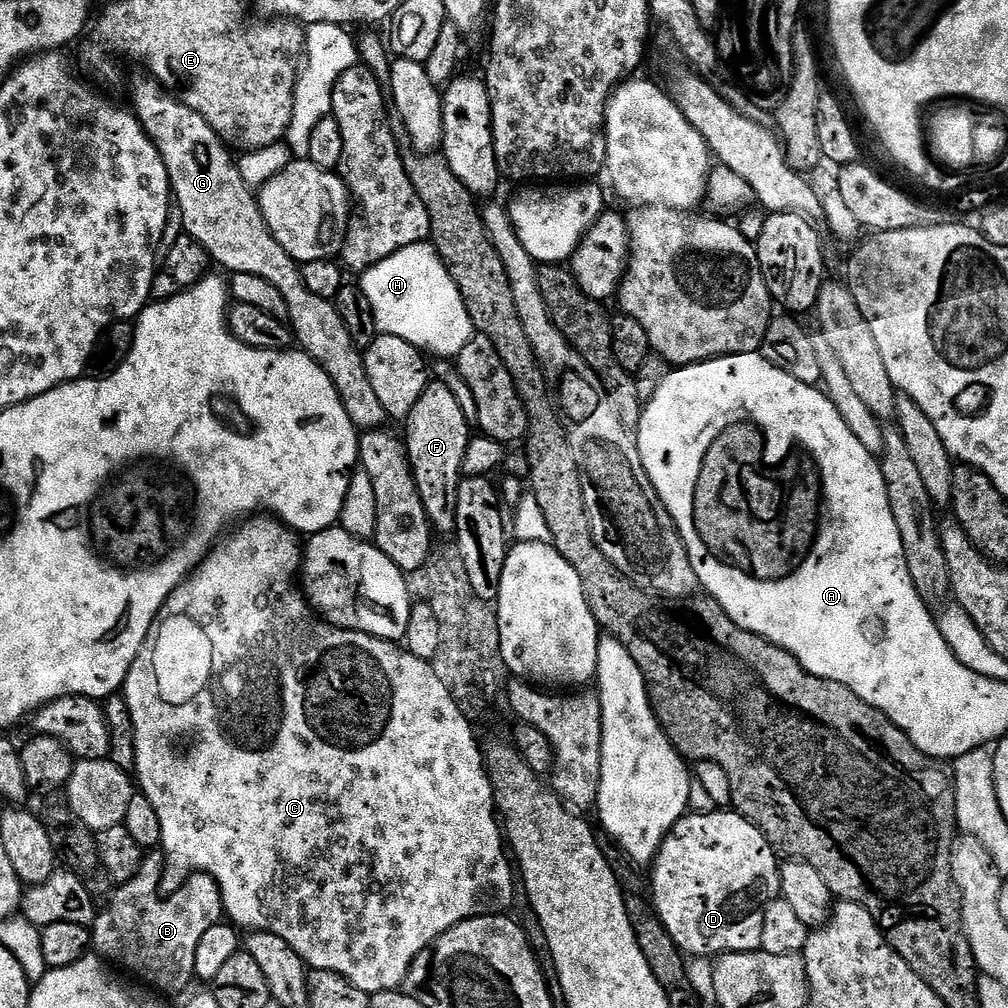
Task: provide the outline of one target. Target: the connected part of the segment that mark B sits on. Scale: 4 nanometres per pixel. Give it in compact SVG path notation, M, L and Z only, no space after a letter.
M145 859L140 872L123 885L116 901L97 915L90 931L95 951L124 972L160 992L184 992L196 975L196 955L208 932L225 915L219 886L211 877L195 875L177 900L160 900L159 859Z

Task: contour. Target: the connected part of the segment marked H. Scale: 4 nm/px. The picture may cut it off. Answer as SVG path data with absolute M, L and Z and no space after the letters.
M431 243L411 244L372 265L359 277L362 295L372 307L377 333L402 338L425 353L455 358L474 335L472 319L447 264Z

